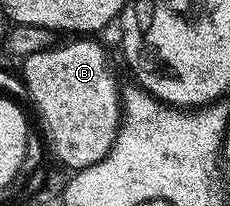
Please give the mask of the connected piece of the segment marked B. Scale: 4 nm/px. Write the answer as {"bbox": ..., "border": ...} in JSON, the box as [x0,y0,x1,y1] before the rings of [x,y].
{"bbox":[20,38,121,170],"border":[[[73,38],[70,44],[64,42],[43,50],[41,53],[24,57],[20,75],[28,92],[27,100],[33,103],[37,116],[41,119],[40,131],[48,151],[58,156],[60,163],[69,170],[95,166],[111,150],[121,124],[121,97],[117,80],[109,69],[105,52],[93,38]]]}

